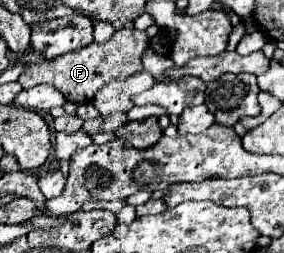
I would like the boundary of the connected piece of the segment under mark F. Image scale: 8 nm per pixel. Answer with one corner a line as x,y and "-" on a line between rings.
123,29
123,31
115,31
113,37
107,43
91,43
83,49
71,51
63,57
55,57
51,61
45,61
45,57
39,57
37,51
25,51
19,59
25,65
25,71
21,73
21,77
17,79
23,89
27,87
35,87
41,83
51,83
55,85
63,97
71,103
87,103
91,101
91,97
109,81
117,79
117,77
131,77
135,73
143,71
143,55
149,49
149,37
145,31
137,31
137,29

